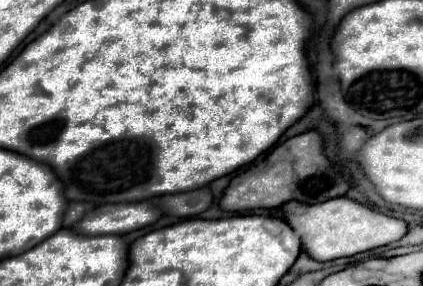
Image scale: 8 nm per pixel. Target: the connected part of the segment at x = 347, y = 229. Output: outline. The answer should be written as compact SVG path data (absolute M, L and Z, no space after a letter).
M336 197L316 205L288 201L282 205L282 213L284 213L284 221L298 235L302 249L314 261L332 261L338 257L350 257L374 247L388 245L406 235L406 223L402 219L382 215L346 197Z

